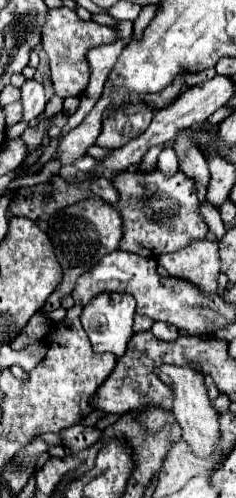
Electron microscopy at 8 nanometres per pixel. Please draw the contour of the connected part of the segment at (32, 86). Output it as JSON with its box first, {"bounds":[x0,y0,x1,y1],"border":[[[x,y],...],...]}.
{"bounds":[21,80,45,120],"border":[[[27,80],[21,86],[21,102],[23,102],[23,120],[33,120],[45,110],[45,90],[43,84],[37,80]]]}

